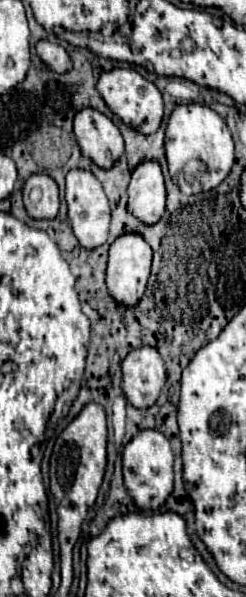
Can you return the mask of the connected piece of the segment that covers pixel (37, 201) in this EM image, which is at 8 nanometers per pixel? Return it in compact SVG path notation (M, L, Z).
M32 174L24 184L24 206L32 218L54 218L58 214L58 184L46 174Z

